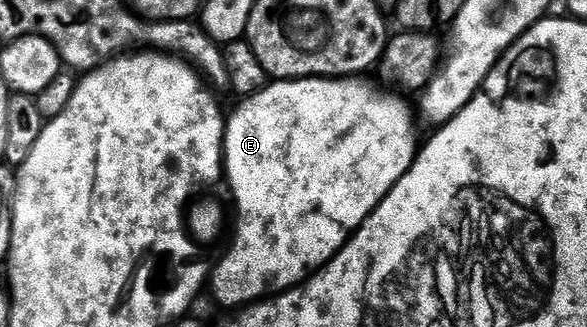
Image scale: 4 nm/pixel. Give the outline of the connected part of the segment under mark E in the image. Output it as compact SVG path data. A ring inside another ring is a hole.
M310 77L308 79L283 79L280 81L273 81L266 85L259 93L242 98L241 103L233 111L233 116L228 116L225 124L225 141L223 144L223 152L227 155L227 165L225 167L225 178L229 180L229 190L231 192L231 199L235 206L239 209L239 234L237 235L237 246L229 252L229 258L224 258L223 261L217 264L217 267L212 271L211 287L213 285L213 295L225 307L233 307L232 309L240 309L248 304L264 300L270 294L269 287L274 287L274 292L280 293L289 290L290 287L296 287L299 283L304 283L306 279L315 271L320 271L326 263L330 263L341 248L349 241L350 235L363 225L363 221L368 215L384 201L387 193L391 193L391 189L401 178L407 173L407 169L411 169L413 158L417 155L419 150L419 142L417 143L417 127L413 124L413 111L400 99L397 95L388 95L385 91L380 91L377 87L372 87L369 83L364 83L364 78L361 77Z

